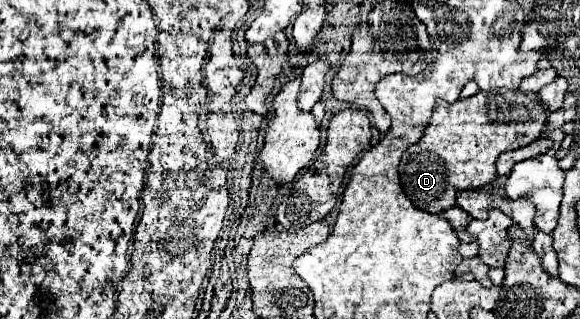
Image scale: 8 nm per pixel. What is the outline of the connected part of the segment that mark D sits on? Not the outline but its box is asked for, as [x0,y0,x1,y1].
[398,92,544,214]

